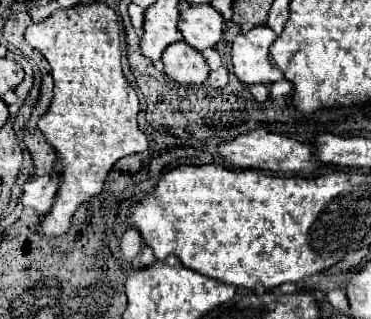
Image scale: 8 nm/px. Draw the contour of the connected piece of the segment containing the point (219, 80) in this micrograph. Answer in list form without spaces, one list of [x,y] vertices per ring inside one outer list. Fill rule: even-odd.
[[[226,68],[212,70],[210,76],[208,76],[208,82],[210,82],[214,88],[224,88],[224,86],[228,84],[228,70],[226,70]]]

